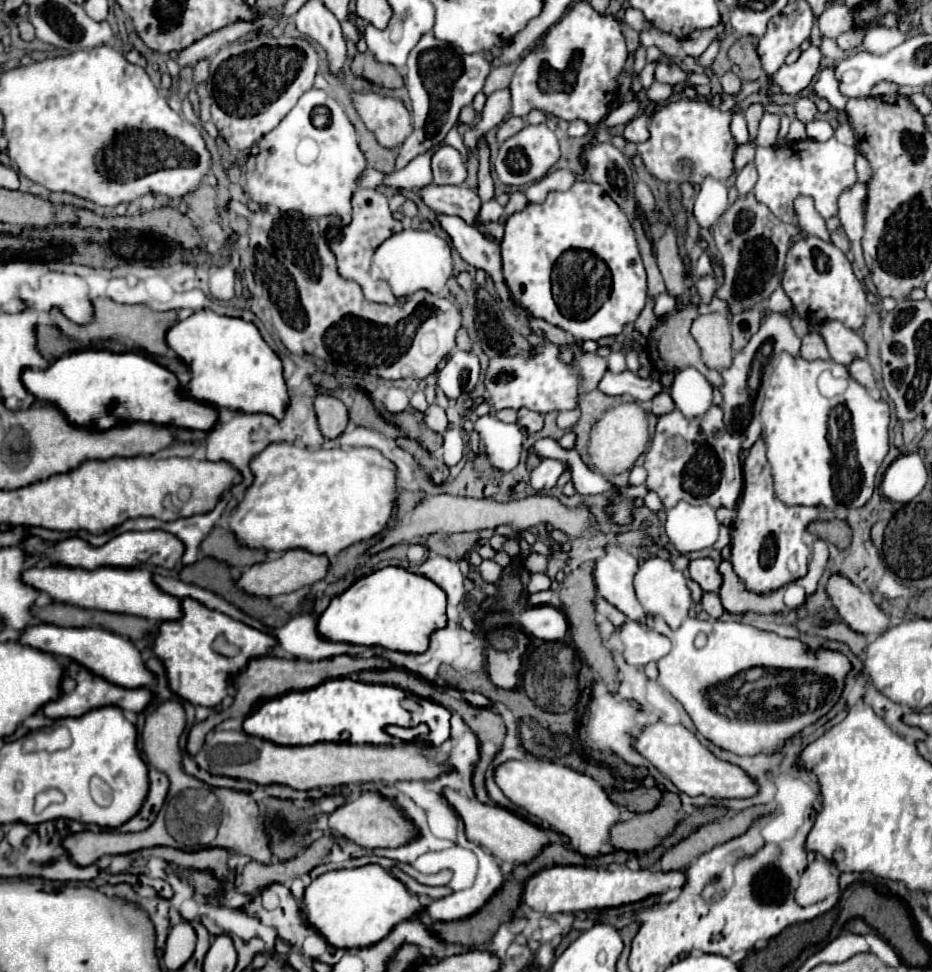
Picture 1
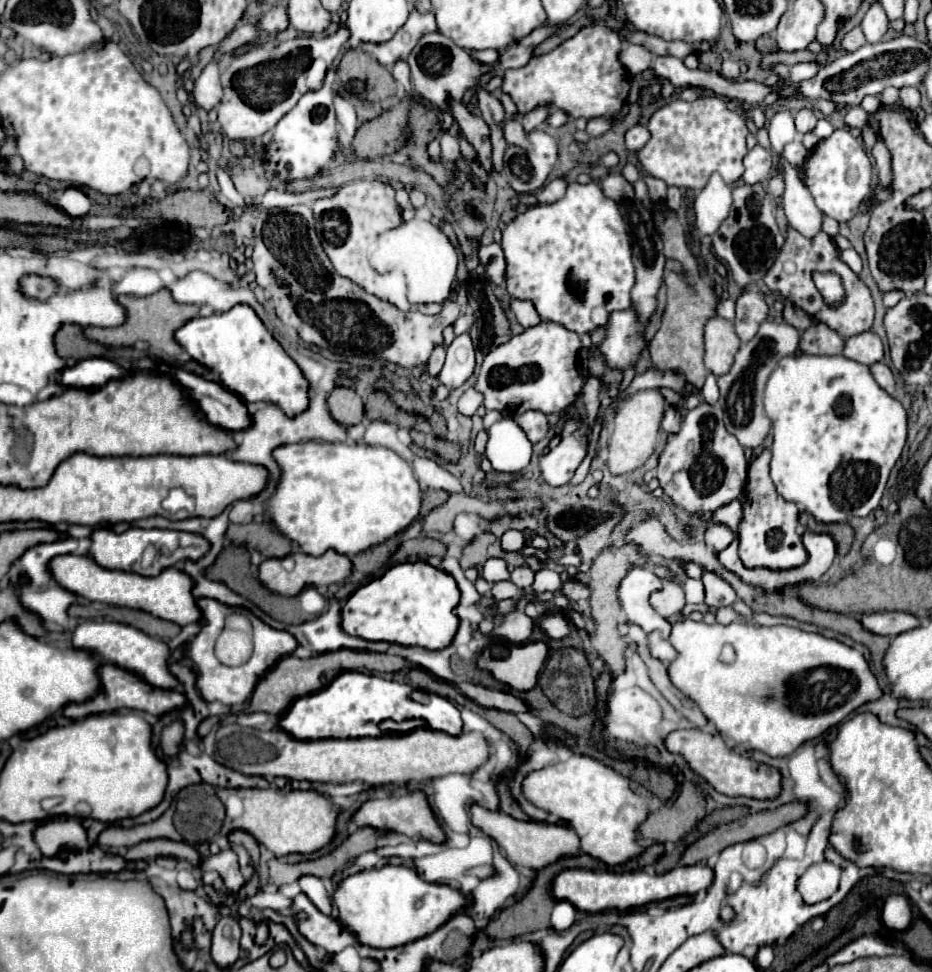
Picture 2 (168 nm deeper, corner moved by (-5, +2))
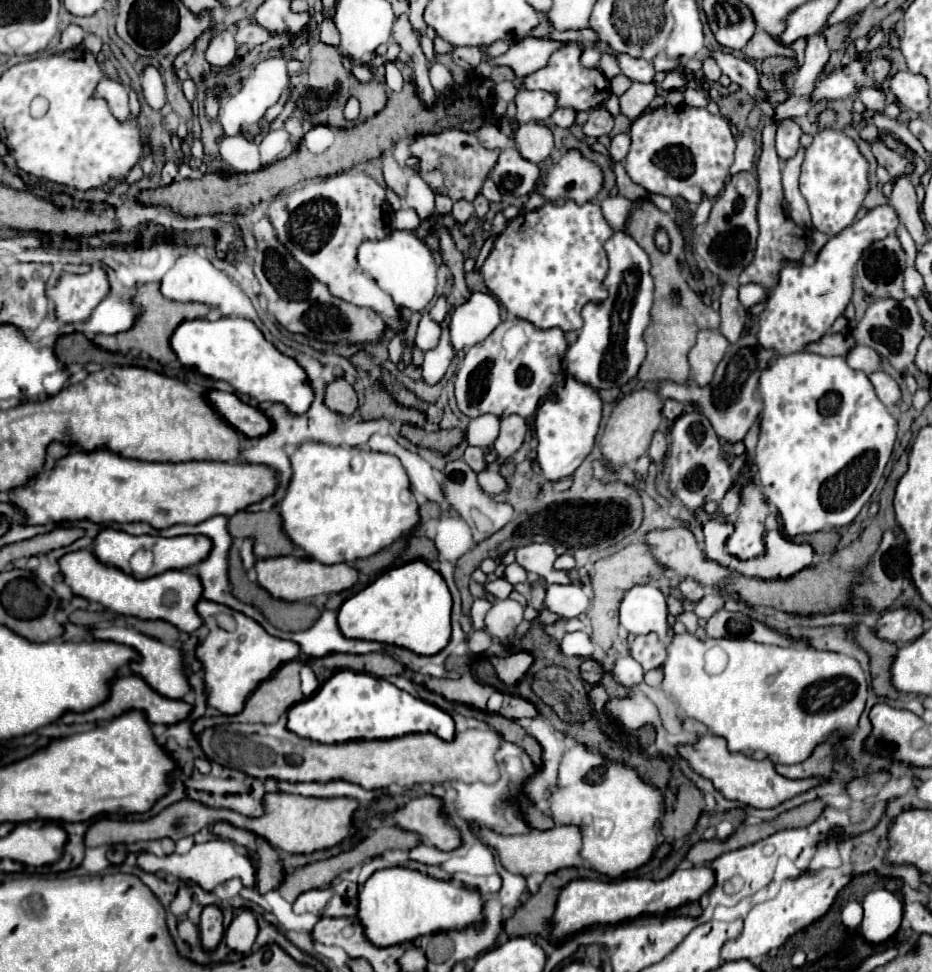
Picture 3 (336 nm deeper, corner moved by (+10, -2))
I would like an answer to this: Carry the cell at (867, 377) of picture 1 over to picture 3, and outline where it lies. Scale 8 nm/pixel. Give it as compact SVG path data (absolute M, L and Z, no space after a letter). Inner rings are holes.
M874 371L874 373L868 375L868 379L870 379L870 383L874 385L874 391L876 391L878 399L880 399L886 407L894 405L894 403L900 399L900 389L898 389L896 381L894 381L892 377L888 377L884 371Z

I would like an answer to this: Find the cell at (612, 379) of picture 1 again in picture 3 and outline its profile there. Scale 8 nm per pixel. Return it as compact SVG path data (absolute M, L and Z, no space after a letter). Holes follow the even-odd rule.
M666 399L666 401L664 401L664 407L662 407L662 417L668 419L668 421L674 421L682 411L684 411L684 405L682 405L680 401Z

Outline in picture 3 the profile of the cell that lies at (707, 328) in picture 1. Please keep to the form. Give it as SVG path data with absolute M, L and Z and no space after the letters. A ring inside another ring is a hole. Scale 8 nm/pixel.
M706 329L698 333L696 345L690 349L690 375L698 385L708 385L708 381L712 381L714 369L724 357L726 347L728 339L720 331Z

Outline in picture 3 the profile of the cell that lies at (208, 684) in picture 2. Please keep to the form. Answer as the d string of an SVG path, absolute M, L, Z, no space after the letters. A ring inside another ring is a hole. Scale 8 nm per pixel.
M200 599L196 605L196 611L202 617L204 625L208 627L206 639L196 647L196 659L202 663L202 669L204 669L204 689L208 695L208 707L218 709L224 715L240 713L246 697L262 681L266 681L280 665L294 661L300 653L300 647L294 641L284 641L284 639L268 635L254 619L238 611L230 611L226 605L216 605L212 601ZM224 611L234 615L238 623L234 633L222 631L214 621L214 615L224 613Z

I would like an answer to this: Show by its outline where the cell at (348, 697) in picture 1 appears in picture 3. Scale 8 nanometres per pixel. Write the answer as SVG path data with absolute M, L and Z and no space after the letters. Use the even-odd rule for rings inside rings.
M338 671L308 699L288 711L288 731L318 743L346 743L356 739L394 739L408 733L434 733L444 741L454 737L452 717L432 703L412 697L382 677Z

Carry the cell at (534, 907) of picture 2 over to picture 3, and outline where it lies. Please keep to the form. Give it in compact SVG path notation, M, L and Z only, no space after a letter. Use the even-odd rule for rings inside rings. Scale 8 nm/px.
M566 869L546 875L536 895L532 895L522 907L514 911L512 917L504 921L504 931L510 937L526 937L532 933L540 933L548 937L548 929L542 927L544 919L550 919L556 907L556 895L566 885Z

